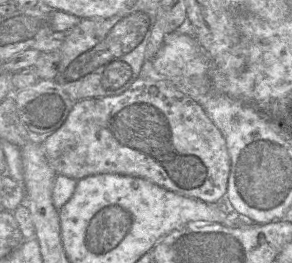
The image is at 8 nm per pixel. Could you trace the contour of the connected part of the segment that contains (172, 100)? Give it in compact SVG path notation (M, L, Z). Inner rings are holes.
M140 77L119 95L79 100L65 122L40 140L56 175L75 180L106 173L134 176L206 203L217 203L226 195L231 161L222 133L200 104L167 80Z

